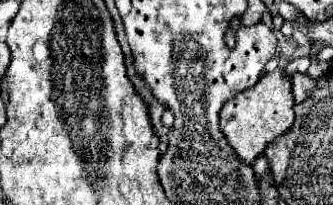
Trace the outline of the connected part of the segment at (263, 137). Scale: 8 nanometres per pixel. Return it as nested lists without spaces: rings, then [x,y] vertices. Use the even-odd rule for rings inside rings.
[[[275,68],[271,74],[263,74],[253,88],[239,92],[221,108],[221,130],[243,162],[251,164],[259,154],[263,154],[267,144],[293,126],[293,104],[295,100],[291,92],[291,80],[285,70]]]

